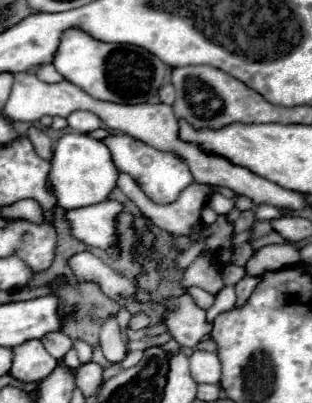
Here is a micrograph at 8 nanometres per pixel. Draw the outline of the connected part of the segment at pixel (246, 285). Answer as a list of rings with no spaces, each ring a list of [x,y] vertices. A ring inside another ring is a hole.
[[[244,277],[238,285],[236,285],[236,295],[238,295],[238,303],[246,303],[252,295],[252,291],[260,285],[262,277]]]

